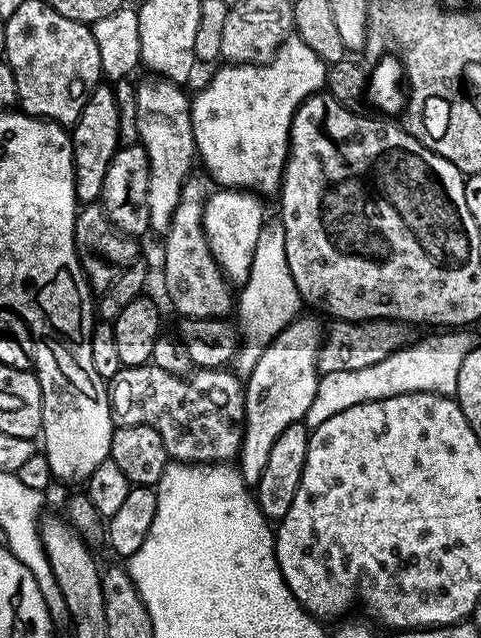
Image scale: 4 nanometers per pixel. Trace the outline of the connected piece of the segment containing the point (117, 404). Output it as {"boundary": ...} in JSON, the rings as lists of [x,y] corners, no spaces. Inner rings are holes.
{"boundary":[[[166,365],[124,366],[107,382],[107,403],[111,409],[111,420],[115,426],[149,424],[161,432],[165,448],[177,462],[225,462],[238,459],[243,443],[243,421],[245,420],[244,383],[230,369],[196,369],[186,377],[176,374]]]}

